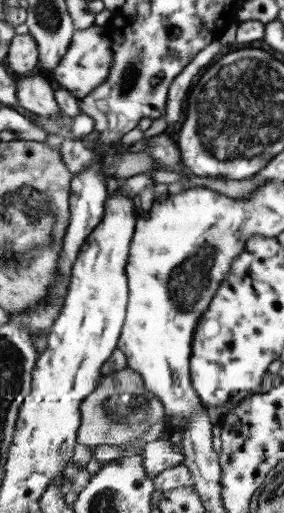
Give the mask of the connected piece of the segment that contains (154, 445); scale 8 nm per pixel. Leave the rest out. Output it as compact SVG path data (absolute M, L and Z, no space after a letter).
M154 440L143 447L142 454L147 473L153 479L166 469L183 465L186 458L181 447L173 441Z

